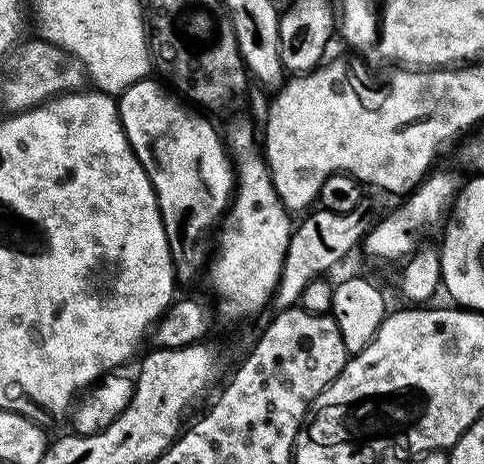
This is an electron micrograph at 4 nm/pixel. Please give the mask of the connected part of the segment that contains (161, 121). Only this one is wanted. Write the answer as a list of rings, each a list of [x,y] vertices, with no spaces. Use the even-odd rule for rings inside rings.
[[[152,79],[134,82],[134,86],[119,93],[120,121],[152,183],[173,261],[179,256],[192,256],[199,261],[202,250],[196,243],[221,223],[232,203],[234,164],[221,133],[219,136],[215,126],[199,116],[204,114],[169,91],[159,79]]]

